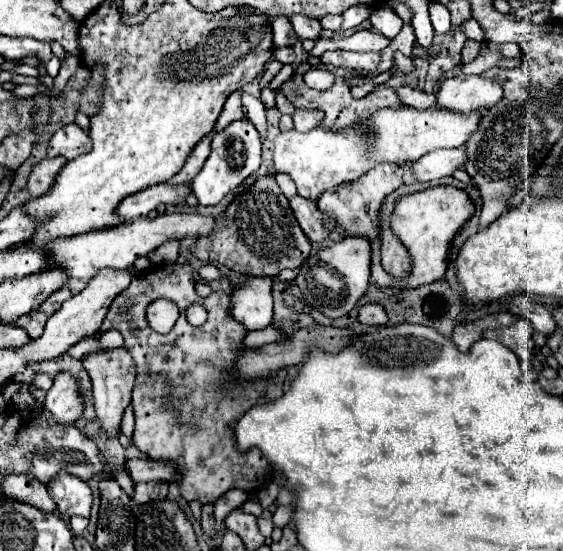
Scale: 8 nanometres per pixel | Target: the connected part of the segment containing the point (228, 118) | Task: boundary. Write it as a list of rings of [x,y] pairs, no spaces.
[[[240,90],[232,92],[232,96],[228,96],[226,104],[224,104],[224,112],[220,112],[218,120],[216,120],[216,130],[224,130],[230,122],[234,120],[240,120],[244,114],[242,114],[242,102],[240,102]]]

